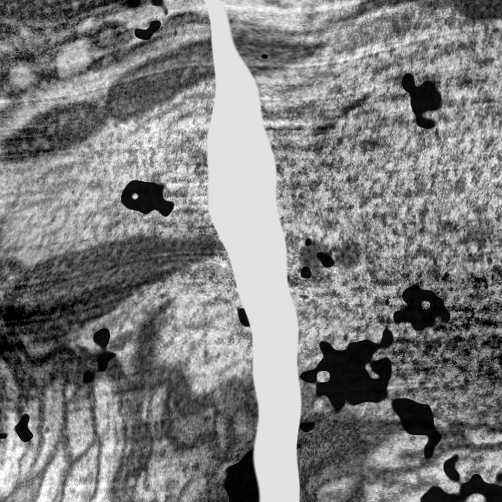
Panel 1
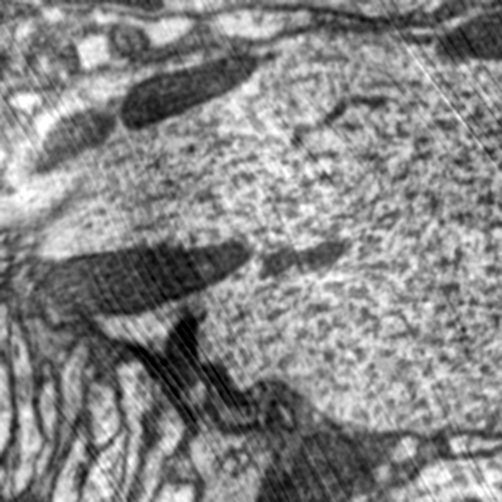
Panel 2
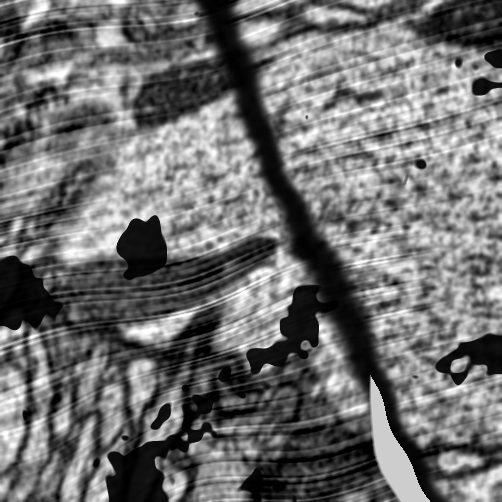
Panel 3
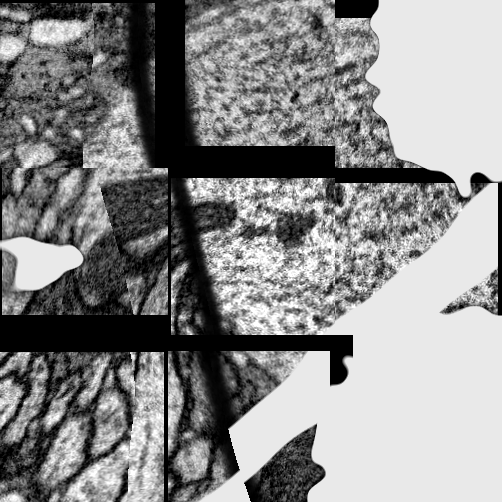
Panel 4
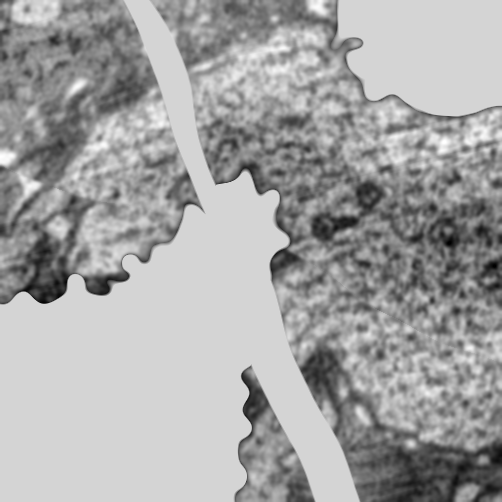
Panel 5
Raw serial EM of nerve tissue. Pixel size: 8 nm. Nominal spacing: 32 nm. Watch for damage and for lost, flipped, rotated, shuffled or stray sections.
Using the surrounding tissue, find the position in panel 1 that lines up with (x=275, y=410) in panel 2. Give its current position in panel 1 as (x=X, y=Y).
(x=239, y=406)

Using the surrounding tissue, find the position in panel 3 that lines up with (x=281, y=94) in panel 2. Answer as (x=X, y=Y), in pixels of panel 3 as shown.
(x=273, y=99)

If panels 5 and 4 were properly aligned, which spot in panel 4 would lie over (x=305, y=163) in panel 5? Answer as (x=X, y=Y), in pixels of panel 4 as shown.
(x=289, y=128)

